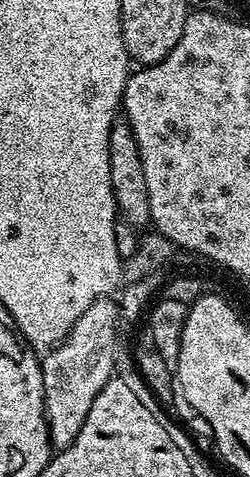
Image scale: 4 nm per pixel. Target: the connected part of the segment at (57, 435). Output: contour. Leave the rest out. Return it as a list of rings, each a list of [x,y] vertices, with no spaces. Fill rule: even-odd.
[[[99,298],[95,302],[91,302],[91,306],[87,306],[87,310],[83,310],[83,314],[75,322],[75,326],[65,335],[64,340],[52,349],[41,360],[41,369],[43,370],[43,394],[45,395],[45,417],[47,418],[47,426],[49,427],[49,441],[52,442],[54,449],[60,450],[71,446],[71,442],[75,442],[75,438],[79,438],[79,430],[83,426],[83,422],[87,422],[87,413],[91,410],[91,402],[95,402],[95,394],[99,394],[99,390],[103,390],[103,386],[107,386],[109,380],[114,379],[112,350],[114,335],[114,309],[111,298]]]

